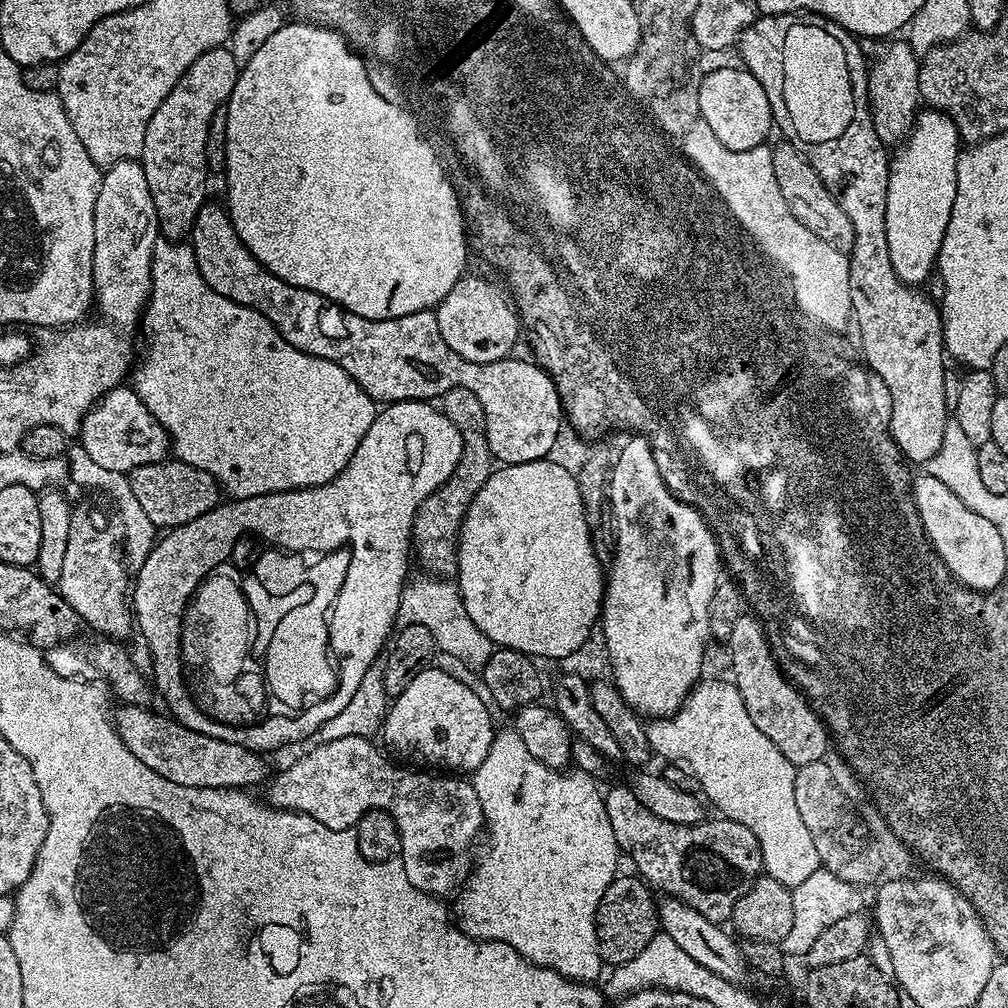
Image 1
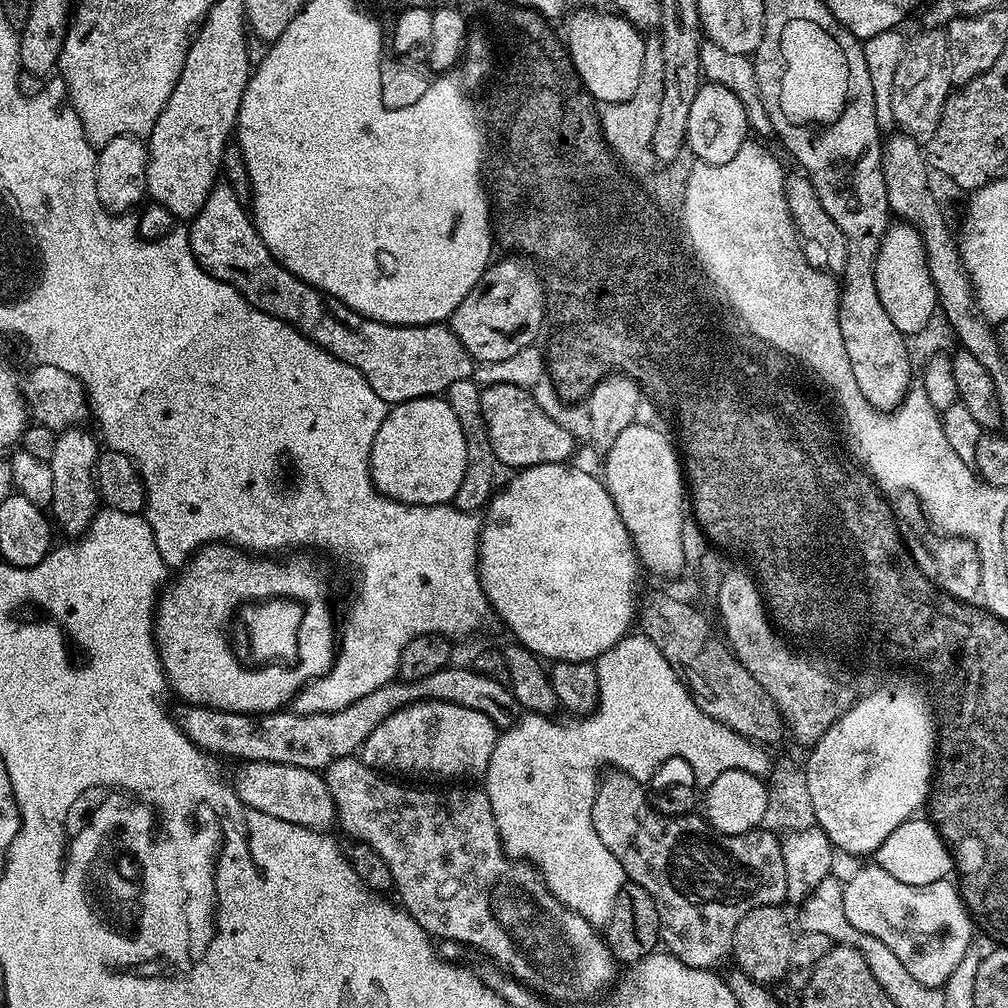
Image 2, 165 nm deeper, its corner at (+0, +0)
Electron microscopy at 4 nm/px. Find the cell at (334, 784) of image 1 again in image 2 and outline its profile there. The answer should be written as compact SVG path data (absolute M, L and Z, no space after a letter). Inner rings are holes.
M355 755L344 756L340 760L335 760L333 764L328 765L326 779L330 794L334 798L339 827L344 827L353 836L353 841L371 846L382 858L382 862L386 862L386 866L390 866L394 892L400 895L401 901L399 900L399 903L404 911L408 912L414 918L414 922L418 922L418 926L422 926L422 930L427 932L429 936L440 940L457 940L469 949L477 948L478 951L485 952L486 955L492 956L494 963L501 964L505 968L503 971L509 977L515 977L525 987L531 989L532 992L543 994L552 1002L556 1002L556 1000L592 1000L615 978L618 962L613 958L603 935L597 928L590 922L586 922L586 918L582 918L576 912L571 912L566 905L558 902L558 898L554 898L554 894L548 889L546 882L531 864L523 860L511 860L504 853L504 847L500 841L498 826L494 822L494 814L488 801L487 792L476 786L452 786L449 787L452 788L449 792L431 792L428 789L431 787L428 786L407 788L404 785L407 783L397 782L392 778L385 778L376 769L366 767Z

